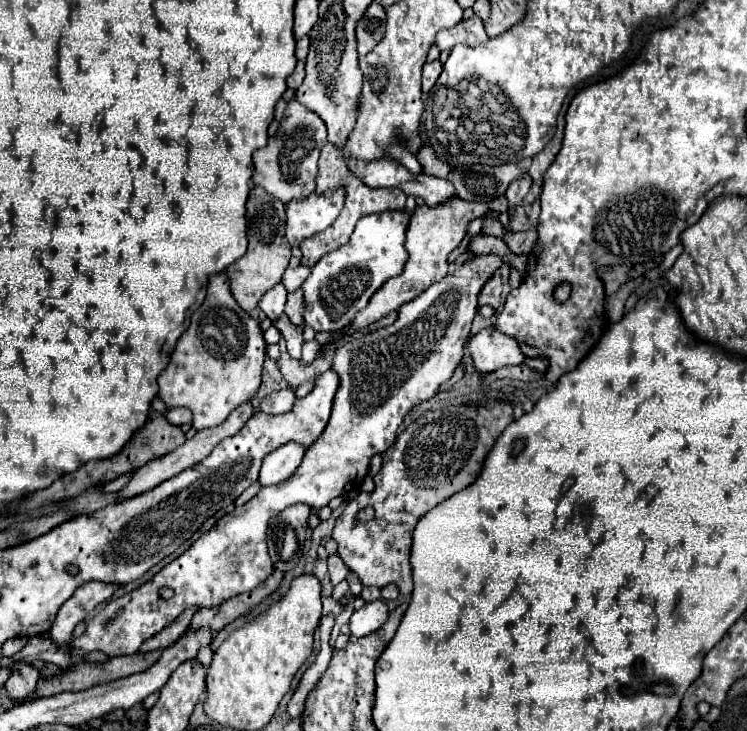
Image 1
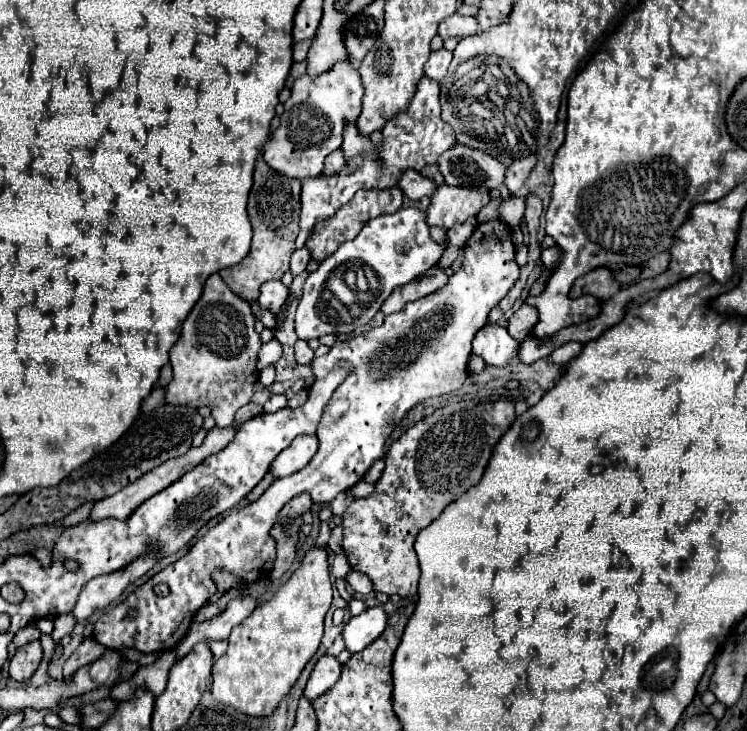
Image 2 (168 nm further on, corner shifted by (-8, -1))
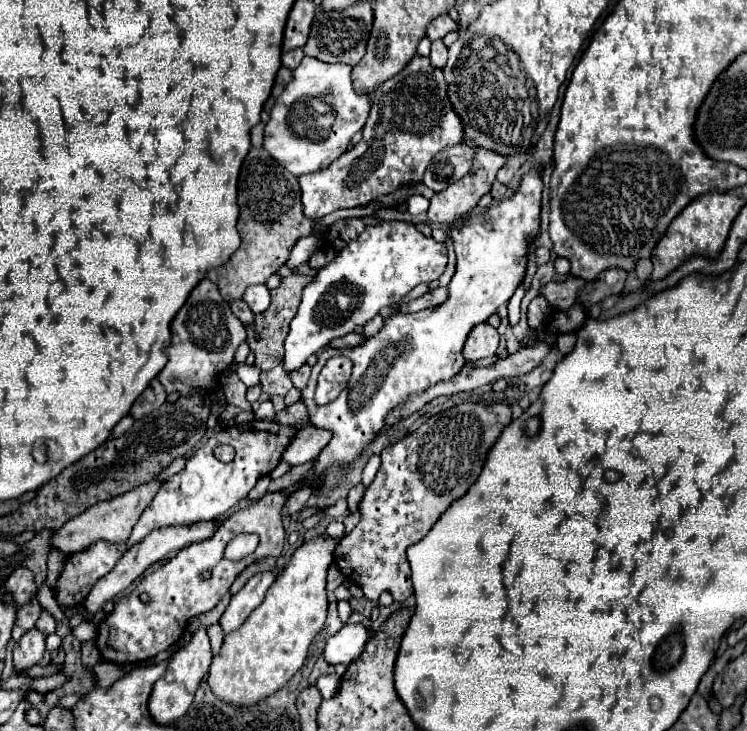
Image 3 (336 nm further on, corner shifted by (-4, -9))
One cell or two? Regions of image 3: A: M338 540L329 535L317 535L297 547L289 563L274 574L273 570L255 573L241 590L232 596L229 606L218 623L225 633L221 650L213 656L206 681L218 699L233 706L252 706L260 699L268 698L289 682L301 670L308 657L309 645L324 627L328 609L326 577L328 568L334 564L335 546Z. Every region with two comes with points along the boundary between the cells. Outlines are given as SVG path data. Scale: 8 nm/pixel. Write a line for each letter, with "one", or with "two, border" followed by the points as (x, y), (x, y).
A: two, border (276, 574), (266, 590), (262, 601), (237, 628), (225, 634)

